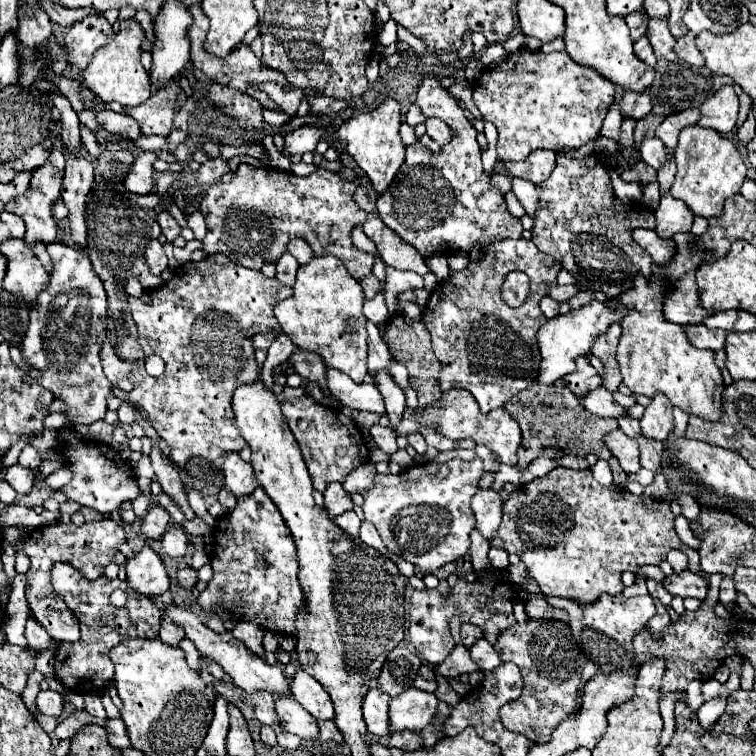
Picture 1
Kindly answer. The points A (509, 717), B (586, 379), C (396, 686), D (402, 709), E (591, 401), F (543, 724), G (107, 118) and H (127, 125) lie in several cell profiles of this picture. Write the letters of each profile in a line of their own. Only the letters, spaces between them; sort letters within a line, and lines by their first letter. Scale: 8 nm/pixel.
A F
B
C
D
E
G H

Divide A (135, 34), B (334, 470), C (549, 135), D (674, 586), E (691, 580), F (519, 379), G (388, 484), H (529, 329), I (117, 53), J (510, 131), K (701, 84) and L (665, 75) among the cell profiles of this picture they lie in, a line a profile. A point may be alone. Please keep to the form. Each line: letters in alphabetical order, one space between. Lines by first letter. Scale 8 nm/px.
A I
B
C J
D E
F H
G
K L

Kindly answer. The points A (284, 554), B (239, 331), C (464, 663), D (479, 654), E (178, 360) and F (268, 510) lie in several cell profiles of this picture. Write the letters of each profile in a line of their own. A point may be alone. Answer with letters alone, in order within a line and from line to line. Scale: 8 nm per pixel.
A F
B E
C
D

